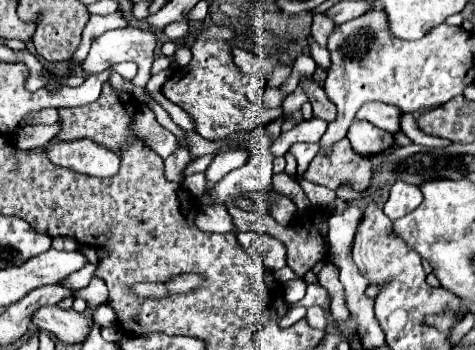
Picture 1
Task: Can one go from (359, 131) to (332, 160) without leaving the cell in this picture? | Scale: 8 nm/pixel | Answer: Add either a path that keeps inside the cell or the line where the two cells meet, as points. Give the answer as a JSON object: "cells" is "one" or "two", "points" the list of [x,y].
{"cells":"two","points":[[346,137],[349,140],[349,143],[352,145],[352,148],[358,154],[361,154],[362,156],[373,157],[375,159]]}

